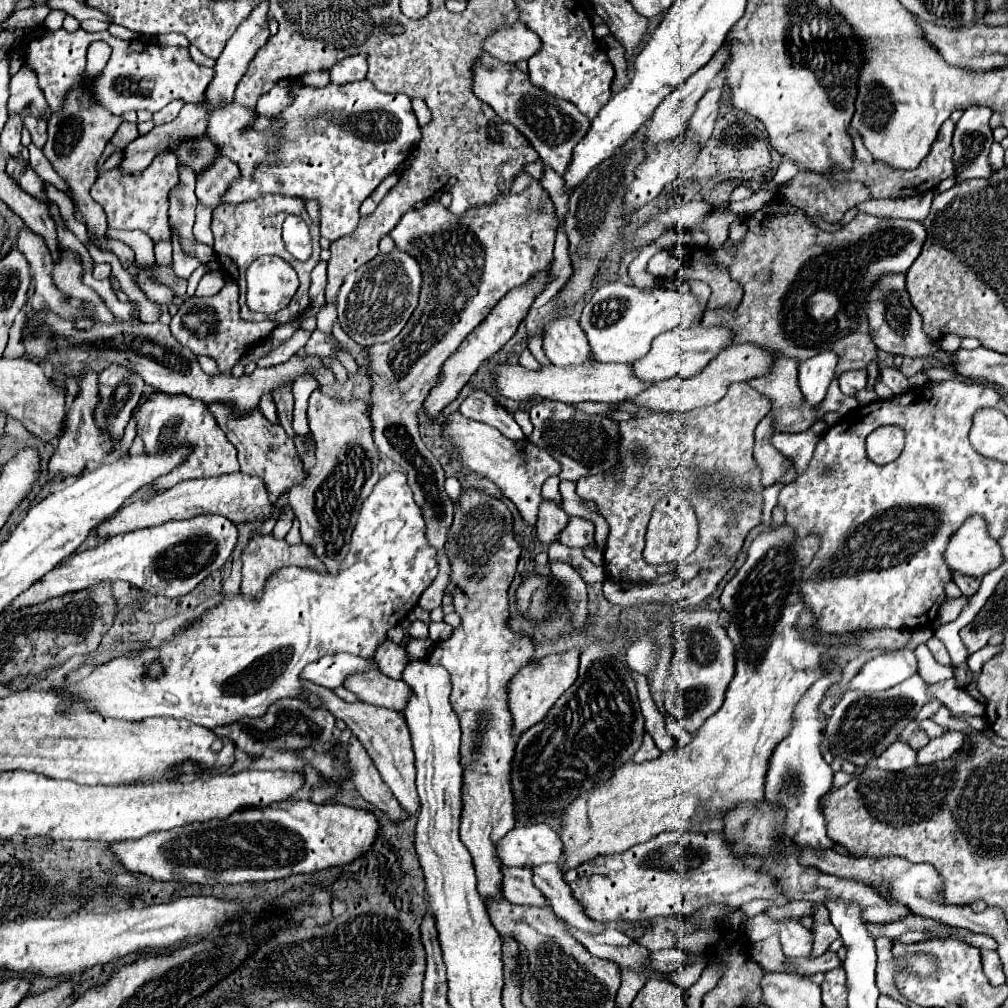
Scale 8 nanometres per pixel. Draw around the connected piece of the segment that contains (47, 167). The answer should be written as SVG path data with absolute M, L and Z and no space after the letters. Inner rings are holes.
M30 143L28 149L30 149L30 167L36 171L36 175L38 175L40 179L44 179L46 183L56 185L60 191L66 191L64 181L56 175L56 171L52 169L52 165L50 165L46 159L38 159L38 147L36 147L34 143Z

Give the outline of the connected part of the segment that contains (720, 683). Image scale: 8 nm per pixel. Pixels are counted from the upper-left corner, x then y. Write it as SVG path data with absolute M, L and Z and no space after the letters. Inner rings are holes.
M708 609L686 611L682 625L674 625L674 629L676 631L672 631L672 635L676 649L672 655L664 705L688 733L696 733L724 701L724 691L734 677L734 643L718 623L718 613Z

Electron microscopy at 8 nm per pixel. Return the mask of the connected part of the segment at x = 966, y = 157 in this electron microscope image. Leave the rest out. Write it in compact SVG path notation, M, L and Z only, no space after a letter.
M968 107L960 121L956 123L952 147L954 147L954 177L956 183L968 179L988 179L992 173L992 165L988 163L992 129L988 125L992 111L988 107Z

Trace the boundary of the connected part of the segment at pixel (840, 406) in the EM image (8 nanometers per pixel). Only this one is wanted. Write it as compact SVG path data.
M836 379L830 383L830 389L824 397L824 401L818 405L818 419L824 417L824 413L828 411L838 411L842 415L846 415L850 411L850 397L846 397L840 389L838 389L838 383Z

